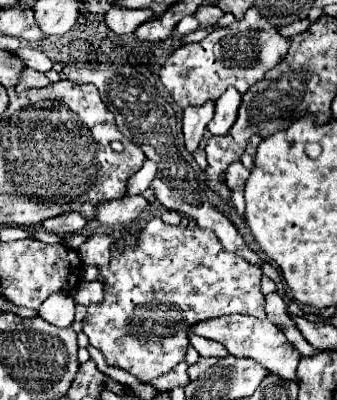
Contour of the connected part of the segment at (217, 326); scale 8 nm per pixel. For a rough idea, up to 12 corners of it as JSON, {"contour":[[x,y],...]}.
{"contour":[[241,314],[195,324],[271,374],[297,380],[299,352],[267,318]]}

